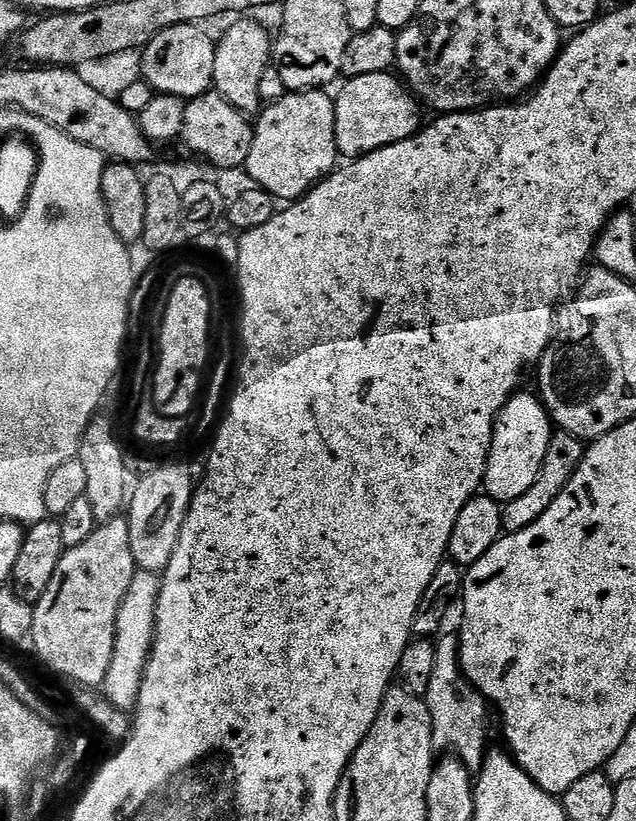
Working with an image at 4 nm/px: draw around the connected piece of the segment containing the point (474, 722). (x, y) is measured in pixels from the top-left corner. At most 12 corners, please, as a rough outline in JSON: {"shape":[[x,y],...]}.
{"shape":[[457,633],[435,641],[423,701],[433,747],[477,772],[486,701],[460,669]]}

